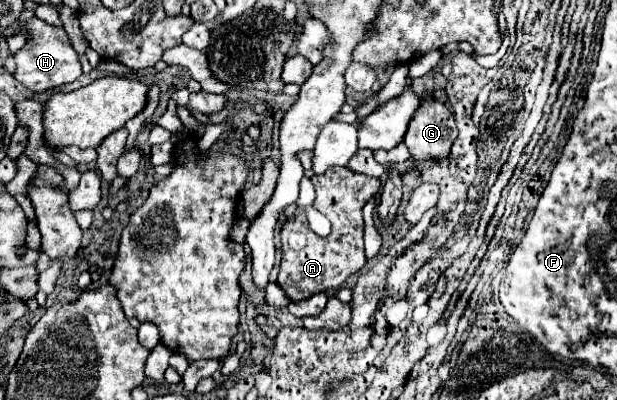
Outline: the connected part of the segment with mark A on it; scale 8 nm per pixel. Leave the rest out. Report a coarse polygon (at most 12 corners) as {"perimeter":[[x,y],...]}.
{"perimeter":[[347,167],[311,177],[313,207],[281,229],[277,283],[291,301],[337,291],[365,265],[361,209],[377,177]]}

